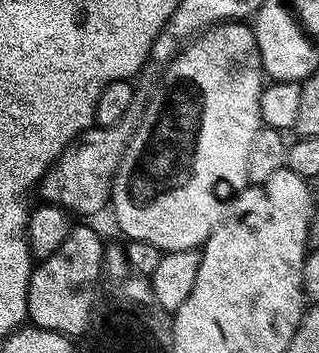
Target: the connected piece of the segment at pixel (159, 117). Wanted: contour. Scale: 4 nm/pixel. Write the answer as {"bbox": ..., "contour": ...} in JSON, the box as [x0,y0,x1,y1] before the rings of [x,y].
{"bbox":[111,21,263,251],"contour":[[[226,21],[220,25],[206,29],[204,33],[193,38],[168,65],[161,74],[160,82],[149,98],[149,105],[145,109],[143,119],[135,126],[133,138],[129,140],[129,146],[121,156],[121,165],[117,168],[117,177],[113,180],[111,194],[111,209],[114,209],[113,217],[117,225],[126,234],[130,241],[142,241],[143,243],[155,243],[162,251],[183,251],[184,249],[196,249],[204,246],[205,240],[220,227],[229,211],[230,204],[238,193],[244,191],[249,185],[247,175],[247,155],[251,155],[251,139],[263,127],[261,119],[261,91],[263,88],[263,70],[261,68],[261,56],[257,46],[257,36],[252,28],[241,21]]]}

